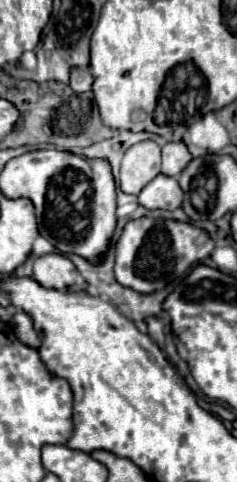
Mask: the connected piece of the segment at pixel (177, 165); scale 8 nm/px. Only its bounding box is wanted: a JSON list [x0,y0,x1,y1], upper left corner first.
[161,141,191,177]

